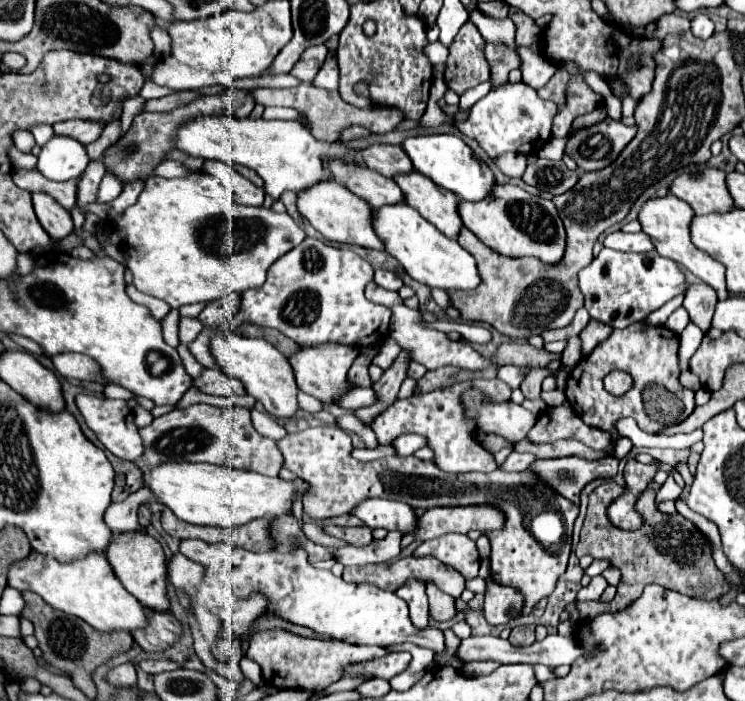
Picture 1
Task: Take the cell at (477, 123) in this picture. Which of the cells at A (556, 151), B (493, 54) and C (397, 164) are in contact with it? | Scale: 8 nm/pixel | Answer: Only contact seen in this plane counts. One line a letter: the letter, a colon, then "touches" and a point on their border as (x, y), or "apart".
A: touches (544, 145)
B: touches (500, 85)
C: apart

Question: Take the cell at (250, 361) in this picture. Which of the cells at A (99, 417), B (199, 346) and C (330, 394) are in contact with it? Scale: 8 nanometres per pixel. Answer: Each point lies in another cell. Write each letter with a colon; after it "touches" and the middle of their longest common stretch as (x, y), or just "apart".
A: apart
B: touches (210, 348)
C: touches (294, 374)

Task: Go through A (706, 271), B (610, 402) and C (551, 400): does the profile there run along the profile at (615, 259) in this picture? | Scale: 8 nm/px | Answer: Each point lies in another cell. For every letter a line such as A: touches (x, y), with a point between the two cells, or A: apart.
A: touches (667, 258)
B: touches (629, 325)
C: apart

